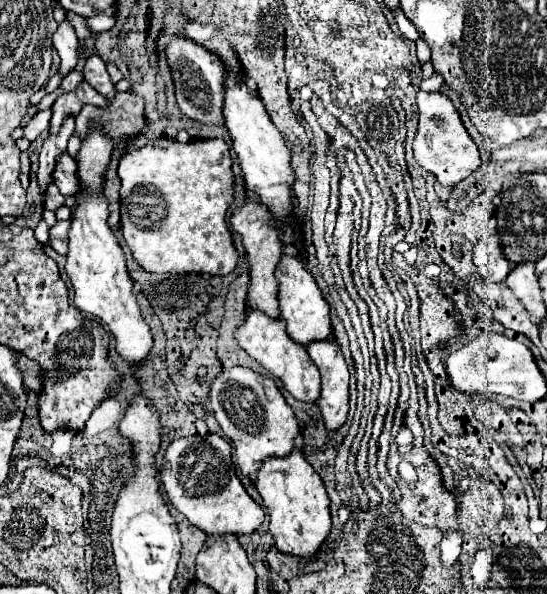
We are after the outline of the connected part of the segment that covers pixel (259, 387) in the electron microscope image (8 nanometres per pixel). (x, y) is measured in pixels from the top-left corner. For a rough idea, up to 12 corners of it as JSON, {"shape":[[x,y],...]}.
{"shape":[[223,368],[211,404],[245,476],[293,450],[273,378]]}

